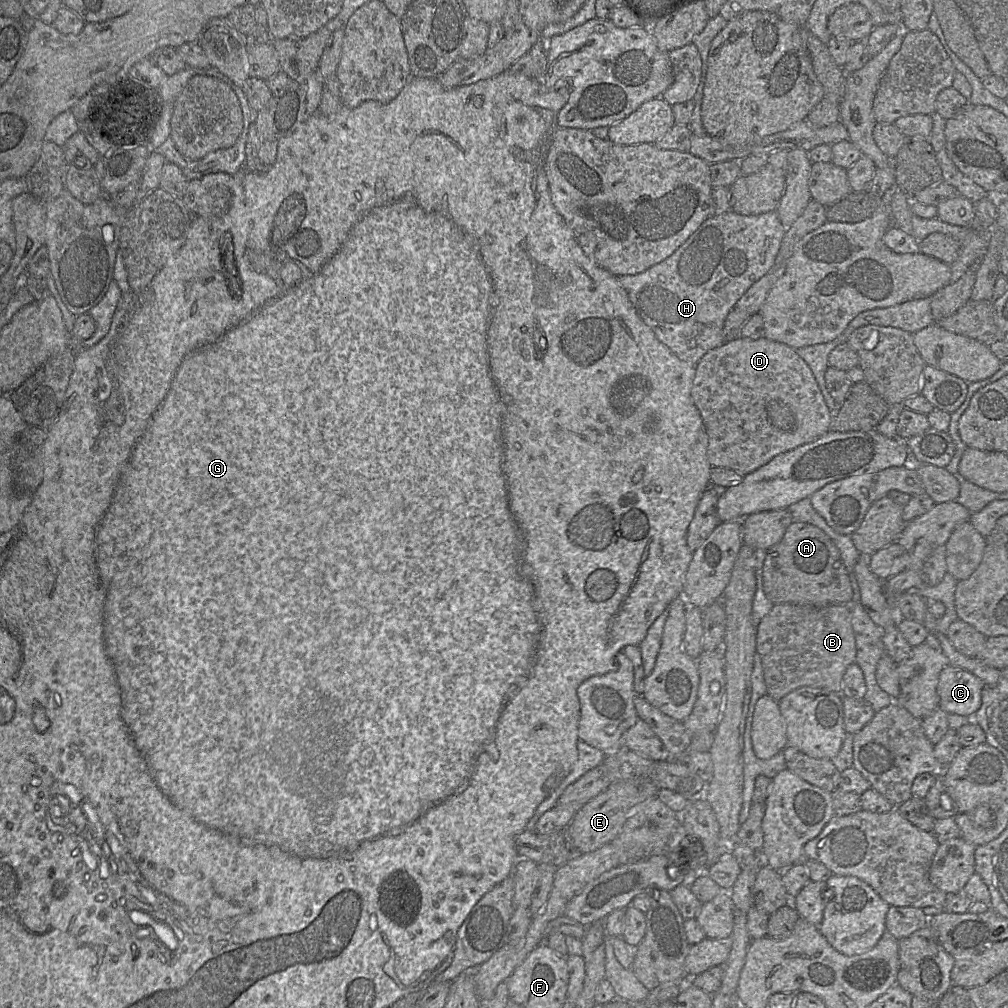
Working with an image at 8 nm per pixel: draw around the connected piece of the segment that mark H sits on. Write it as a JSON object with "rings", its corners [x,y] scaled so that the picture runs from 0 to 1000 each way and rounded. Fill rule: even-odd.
{"rings":[[[724,207],[700,217],[660,258],[636,271],[617,273],[612,277],[632,312],[652,336],[675,357],[690,362],[702,348],[720,339],[717,325],[722,311],[737,292],[767,265],[779,231],[780,226],[769,209],[739,214]]]}

